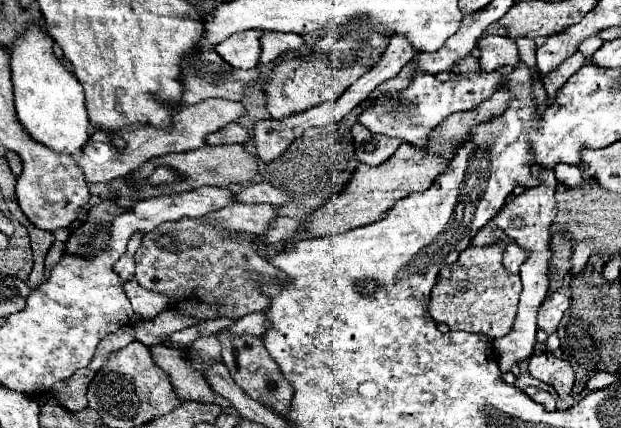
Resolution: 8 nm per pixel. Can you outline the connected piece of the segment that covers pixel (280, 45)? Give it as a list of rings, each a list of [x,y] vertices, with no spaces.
[[[262,32],[260,46],[262,46],[260,62],[262,64],[270,64],[282,52],[300,50],[304,46],[304,40],[302,40],[302,36],[290,34],[290,32]]]

